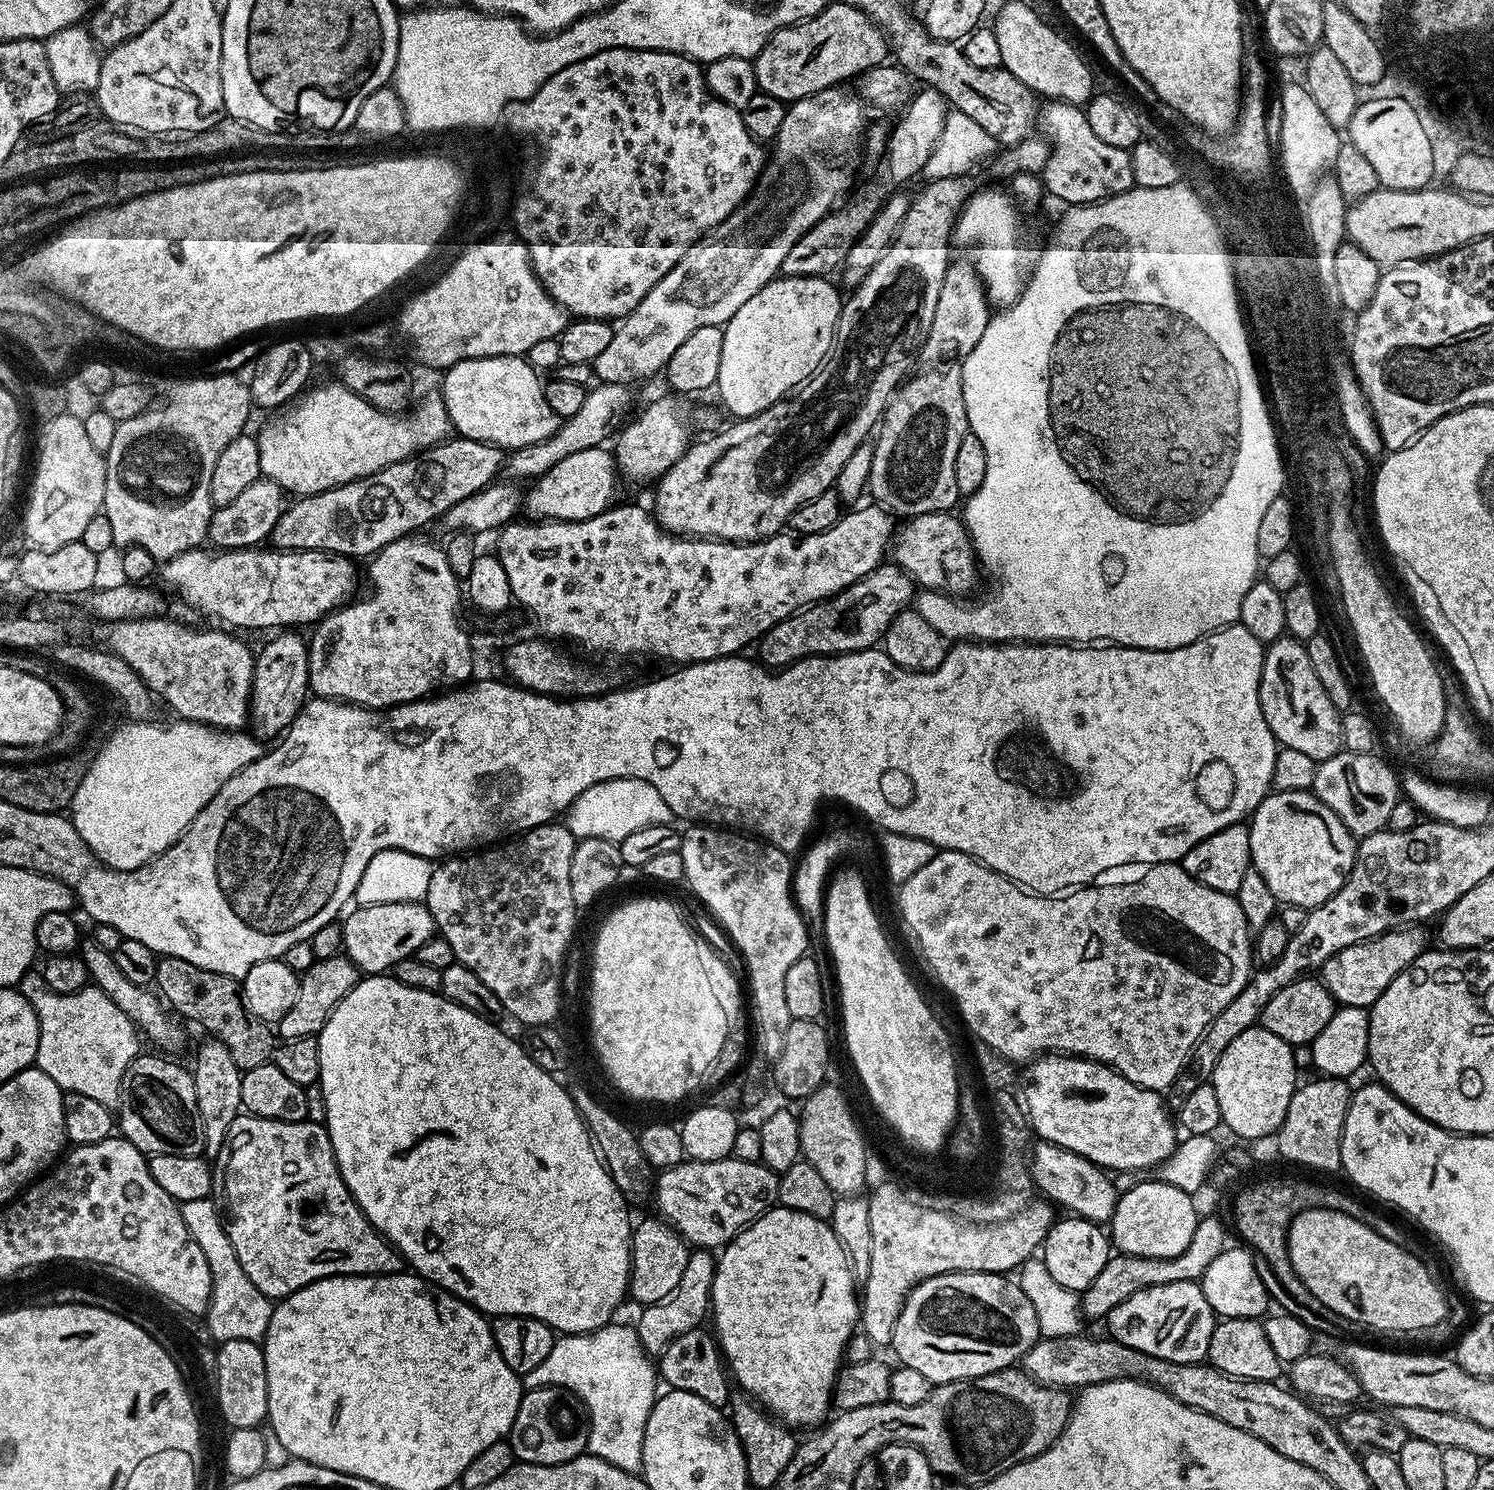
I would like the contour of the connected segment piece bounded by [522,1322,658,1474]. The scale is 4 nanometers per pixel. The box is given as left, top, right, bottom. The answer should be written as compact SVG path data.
M613 1322L604 1328L599 1328L597 1332L561 1335L554 1342L550 1354L546 1354L543 1362L534 1366L534 1370L523 1373L522 1384L525 1389L555 1386L571 1392L586 1409L586 1420L590 1425L587 1451L618 1466L623 1472L636 1474L641 1471L642 1442L646 1434L646 1422L650 1418L650 1410L658 1399L658 1391L656 1392L658 1372L653 1361L640 1345L638 1334L631 1323Z

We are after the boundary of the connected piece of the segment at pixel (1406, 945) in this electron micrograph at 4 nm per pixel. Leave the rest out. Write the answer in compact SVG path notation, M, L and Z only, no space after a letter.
M1427 927L1396 928L1354 946L1346 946L1346 950L1338 950L1338 954L1319 968L1319 979L1324 981L1337 1005L1371 1009L1382 990L1386 990L1386 986L1390 986L1390 982L1394 982L1394 978L1398 978L1398 974L1402 974L1402 970L1406 970L1406 966L1410 966L1429 947L1428 932L1424 928Z

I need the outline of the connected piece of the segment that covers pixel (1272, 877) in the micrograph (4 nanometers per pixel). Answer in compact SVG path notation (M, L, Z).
M1273 791L1252 811L1247 830L1252 867L1262 874L1262 882L1270 886L1270 894L1274 894L1281 905L1293 904L1311 910L1324 904L1344 885L1356 861L1357 837L1352 835L1342 818L1338 818L1338 814L1334 814L1334 810L1330 810L1330 806L1322 803L1311 791Z

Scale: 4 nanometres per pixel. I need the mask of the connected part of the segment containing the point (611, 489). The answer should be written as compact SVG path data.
M601 446L590 450L578 450L570 458L562 458L558 466L546 470L544 476L523 493L522 512L525 517L537 520L585 520L607 512L613 503L612 495L616 492L618 469L616 458L607 447Z

